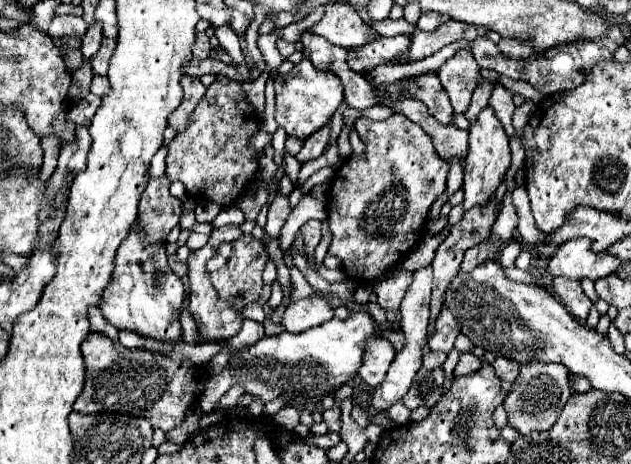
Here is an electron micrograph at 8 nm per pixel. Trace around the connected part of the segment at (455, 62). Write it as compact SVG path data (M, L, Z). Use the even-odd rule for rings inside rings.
M461 48L455 56L451 56L439 70L437 76L451 98L451 106L455 112L465 112L471 100L475 86L481 82L479 66L473 54Z

